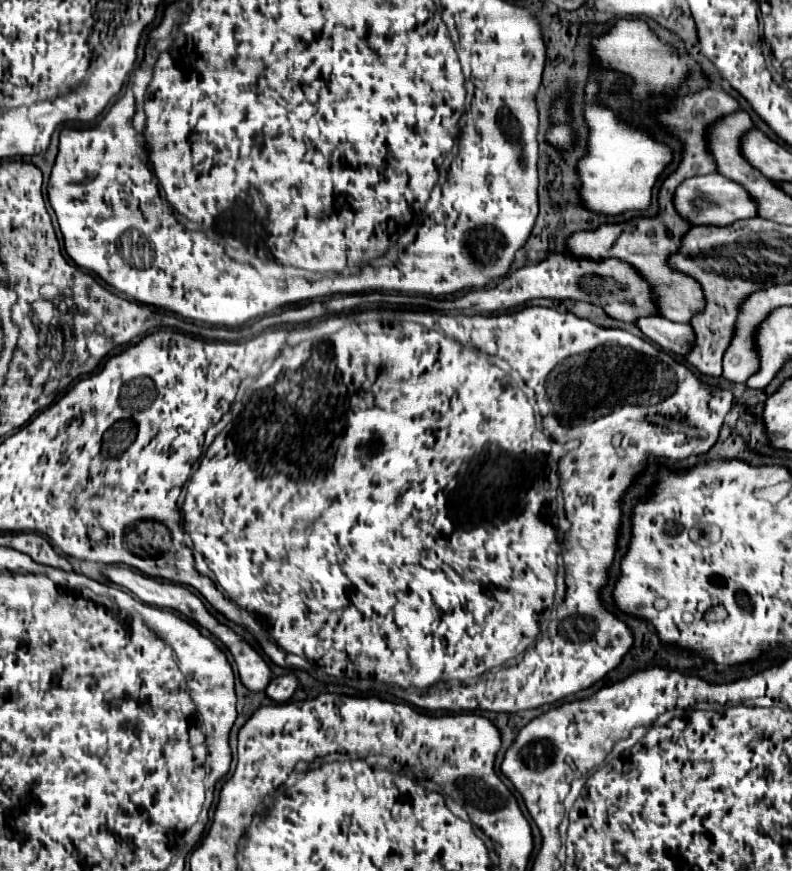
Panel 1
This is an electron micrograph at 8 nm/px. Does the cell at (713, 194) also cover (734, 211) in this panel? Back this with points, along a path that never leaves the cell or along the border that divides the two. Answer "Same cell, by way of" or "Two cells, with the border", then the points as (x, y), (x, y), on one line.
Same cell, by way of (724, 203)

